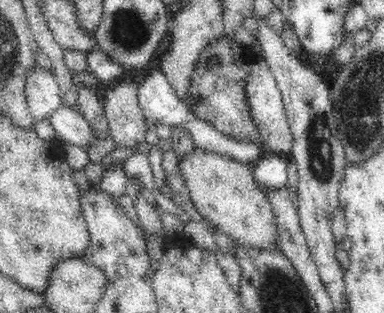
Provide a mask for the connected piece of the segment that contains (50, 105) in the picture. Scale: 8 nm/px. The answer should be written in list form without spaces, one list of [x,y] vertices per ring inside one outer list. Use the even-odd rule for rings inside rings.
[[[38,65],[29,71],[26,84],[29,115],[39,121],[51,119],[55,111],[62,106],[59,84],[53,71]]]

